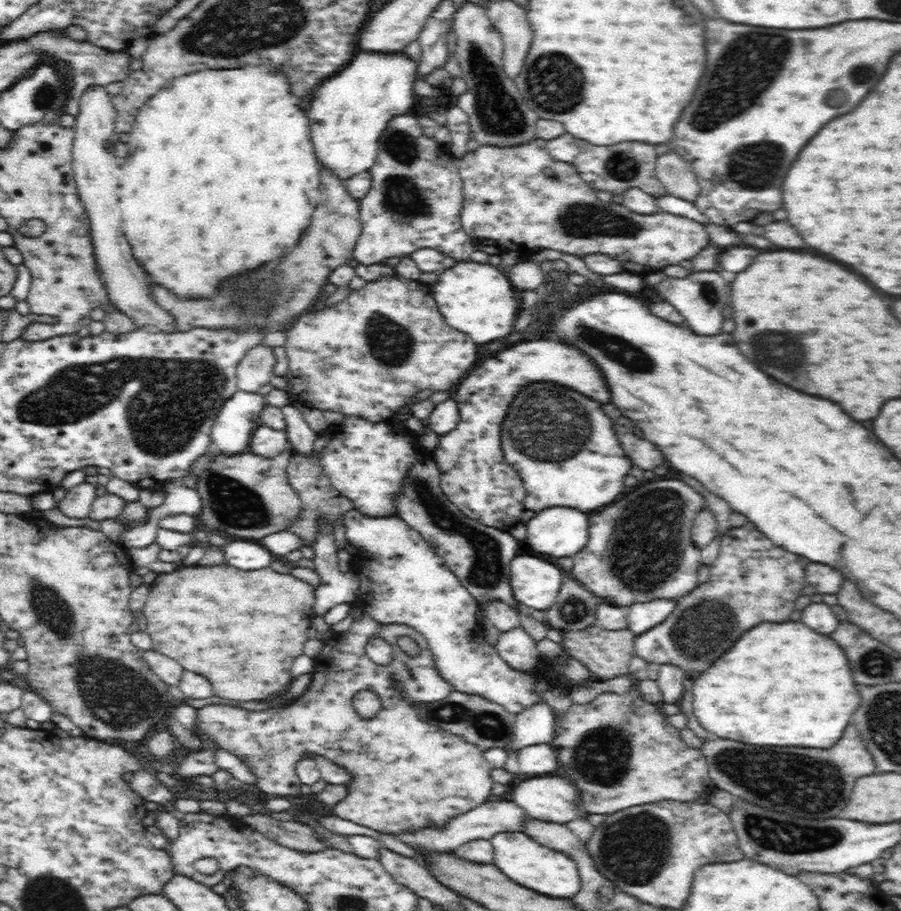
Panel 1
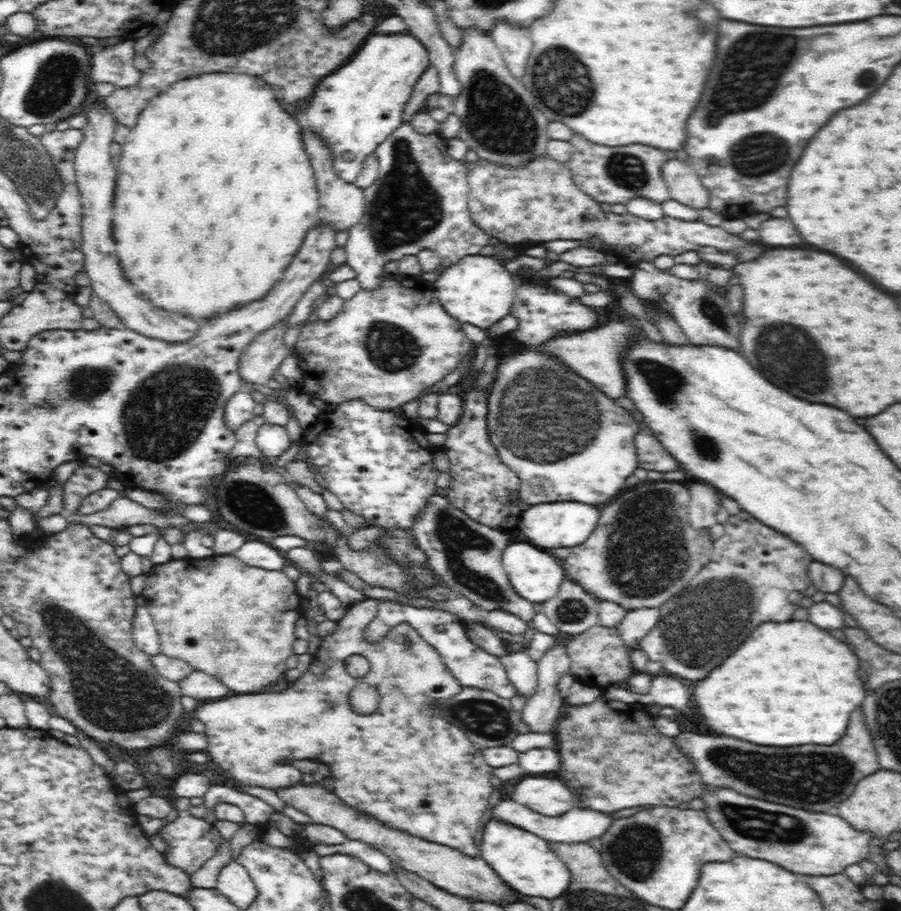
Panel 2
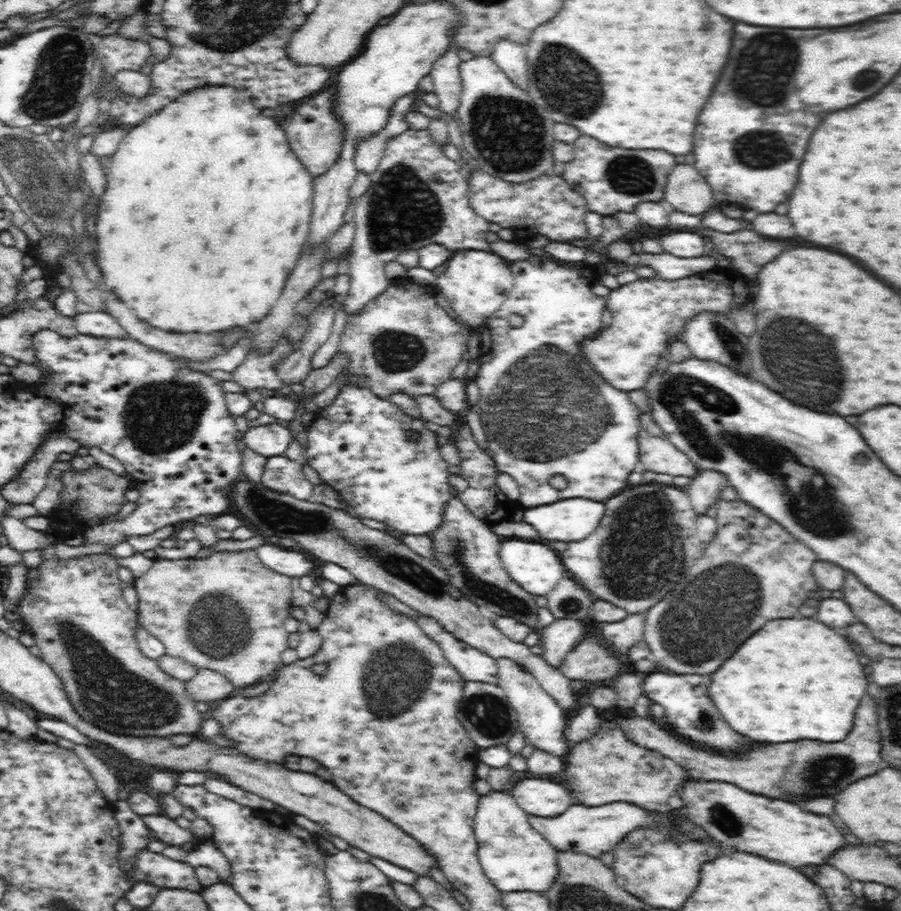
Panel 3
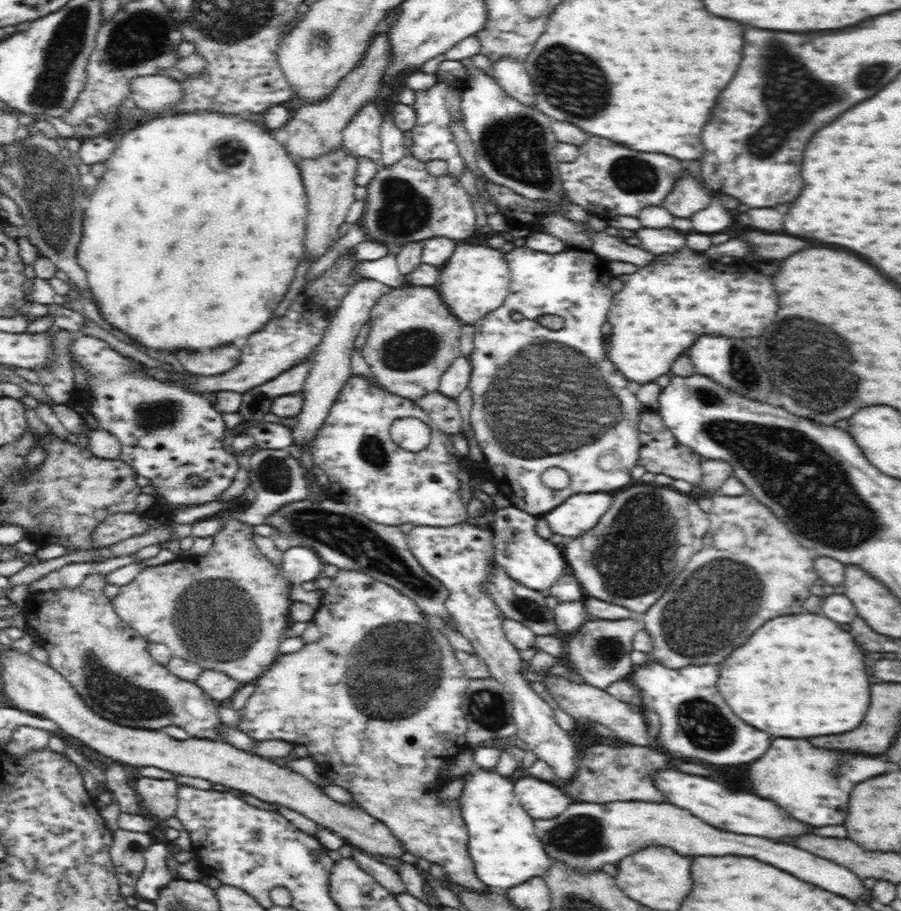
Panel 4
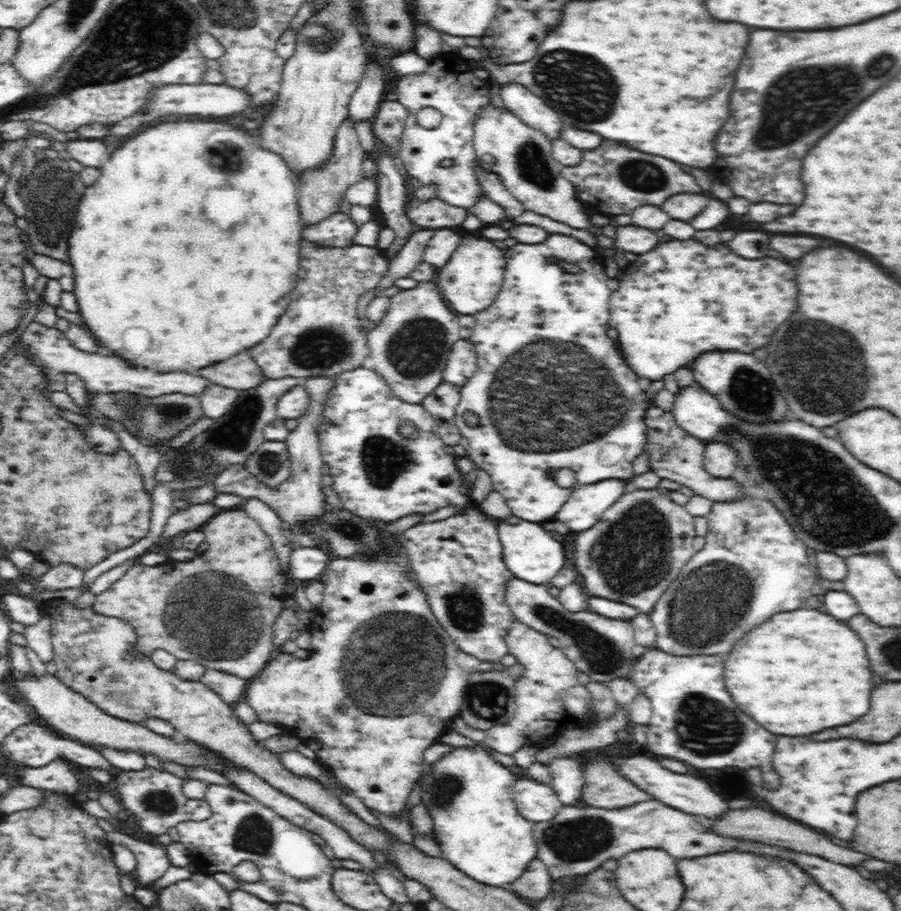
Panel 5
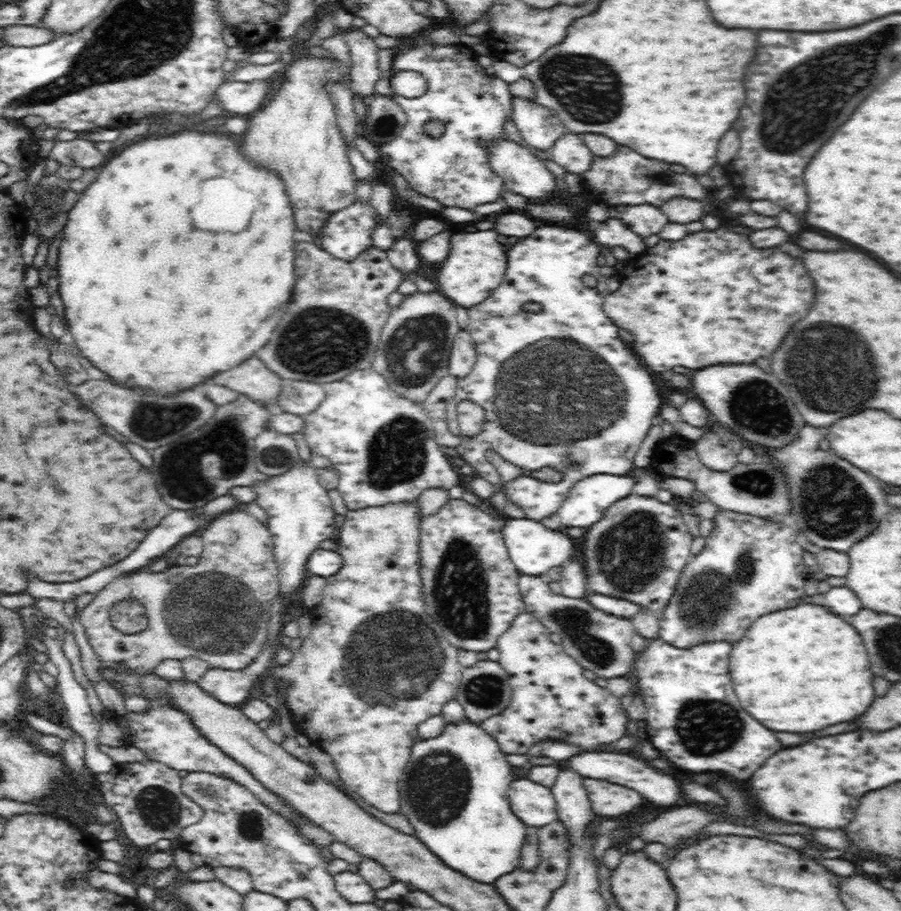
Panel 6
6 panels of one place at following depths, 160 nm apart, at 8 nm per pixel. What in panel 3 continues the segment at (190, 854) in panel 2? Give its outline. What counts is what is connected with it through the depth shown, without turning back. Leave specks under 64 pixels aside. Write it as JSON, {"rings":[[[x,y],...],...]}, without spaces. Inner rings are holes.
{"rings":[[[144,815],[141,819],[152,832],[153,837],[165,845],[183,845],[194,842],[194,848],[198,848],[200,844],[206,843],[206,839],[194,835],[191,829],[182,829],[174,819],[166,815]]]}

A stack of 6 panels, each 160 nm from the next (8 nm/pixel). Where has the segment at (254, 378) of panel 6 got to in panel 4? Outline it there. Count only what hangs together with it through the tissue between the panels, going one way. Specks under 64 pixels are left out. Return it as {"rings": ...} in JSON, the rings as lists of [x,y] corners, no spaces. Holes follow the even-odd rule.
{"rings":[[[228,344],[206,351],[180,352],[180,362],[188,374],[214,376],[232,370],[240,356],[240,344]]]}

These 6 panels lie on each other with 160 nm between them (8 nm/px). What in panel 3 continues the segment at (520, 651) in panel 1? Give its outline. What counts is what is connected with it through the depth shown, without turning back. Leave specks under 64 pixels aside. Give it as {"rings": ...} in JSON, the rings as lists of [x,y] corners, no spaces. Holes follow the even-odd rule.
{"rings":[[[497,658],[499,665],[498,686],[504,689],[506,698],[516,711],[519,731],[527,742],[538,750],[564,758],[570,742],[564,739],[566,731],[565,710],[540,686],[540,683],[524,667],[511,658]]]}

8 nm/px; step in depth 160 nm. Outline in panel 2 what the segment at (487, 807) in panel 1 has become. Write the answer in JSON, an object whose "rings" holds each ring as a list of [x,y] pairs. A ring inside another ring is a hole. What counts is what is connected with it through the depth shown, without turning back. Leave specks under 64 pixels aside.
{"rings":[[[512,799],[498,802],[489,811],[486,819],[487,817],[495,820],[495,822],[503,822],[503,824],[524,829],[548,842],[588,842],[592,838],[600,838],[600,834],[604,834],[604,830],[608,830],[608,822],[612,822],[612,818],[614,818],[610,814],[596,814],[594,810],[584,810],[584,808],[572,808],[570,812],[561,814],[560,818],[546,817],[530,810],[527,806],[514,802]]]}

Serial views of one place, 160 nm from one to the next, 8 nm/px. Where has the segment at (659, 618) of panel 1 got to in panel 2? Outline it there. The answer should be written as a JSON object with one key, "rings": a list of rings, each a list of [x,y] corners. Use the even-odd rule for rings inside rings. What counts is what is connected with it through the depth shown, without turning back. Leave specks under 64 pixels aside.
{"rings":[[[644,607],[638,610],[627,611],[622,622],[615,628],[626,646],[637,648],[637,644],[651,628],[659,622],[660,612],[656,607]]]}

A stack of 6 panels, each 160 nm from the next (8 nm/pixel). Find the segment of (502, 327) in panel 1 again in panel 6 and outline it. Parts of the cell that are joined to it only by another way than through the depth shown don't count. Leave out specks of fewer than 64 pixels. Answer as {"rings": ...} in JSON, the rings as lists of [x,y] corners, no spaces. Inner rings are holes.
{"rings":[[[494,230],[454,234],[450,242],[452,242],[452,248],[448,258],[442,262],[438,270],[436,288],[454,305],[470,309],[479,305],[484,298],[490,297],[492,290],[498,288],[503,282],[507,264],[506,250],[498,242],[498,234]]]}

